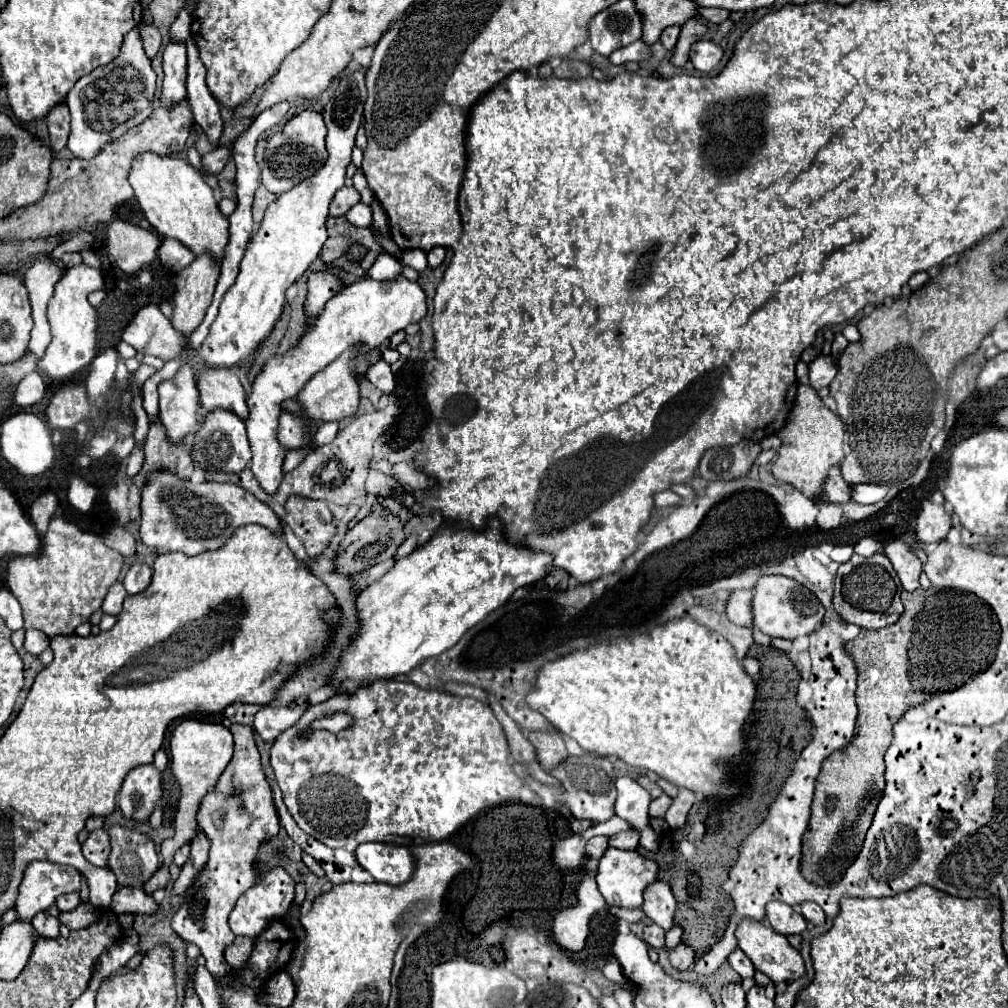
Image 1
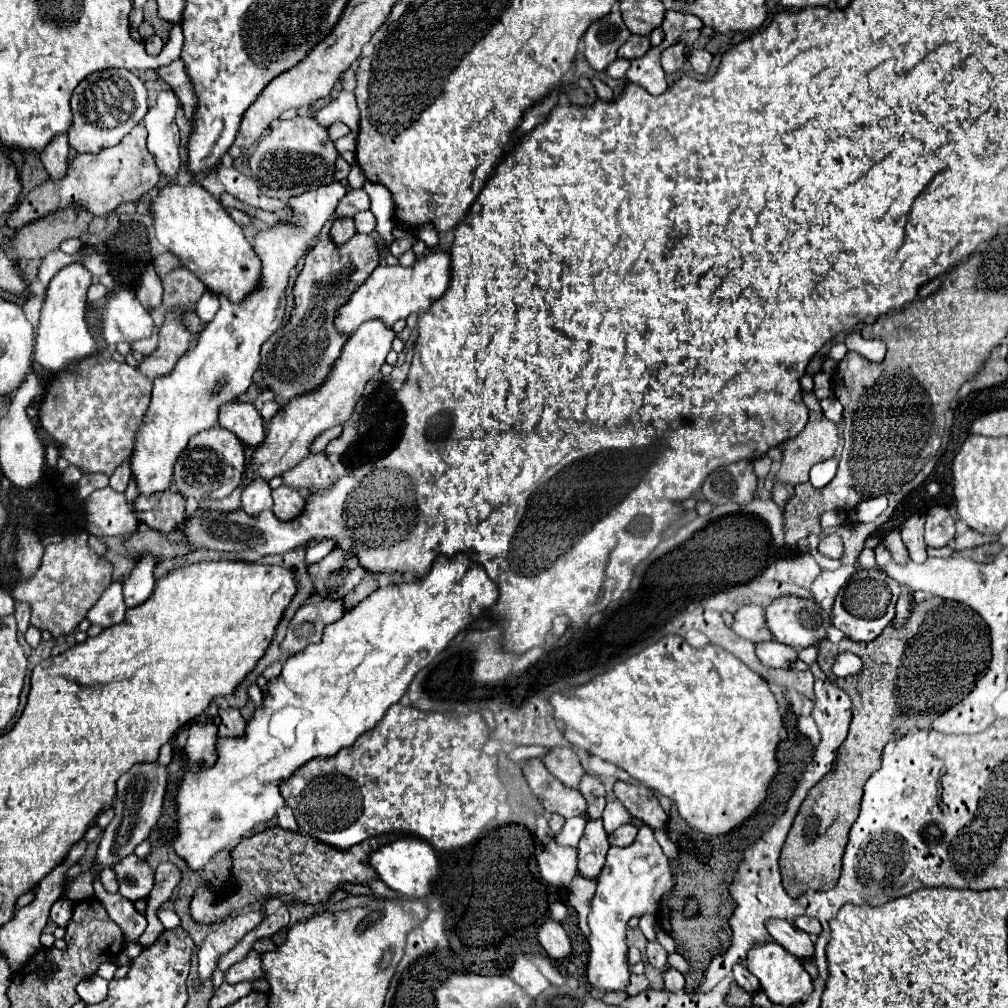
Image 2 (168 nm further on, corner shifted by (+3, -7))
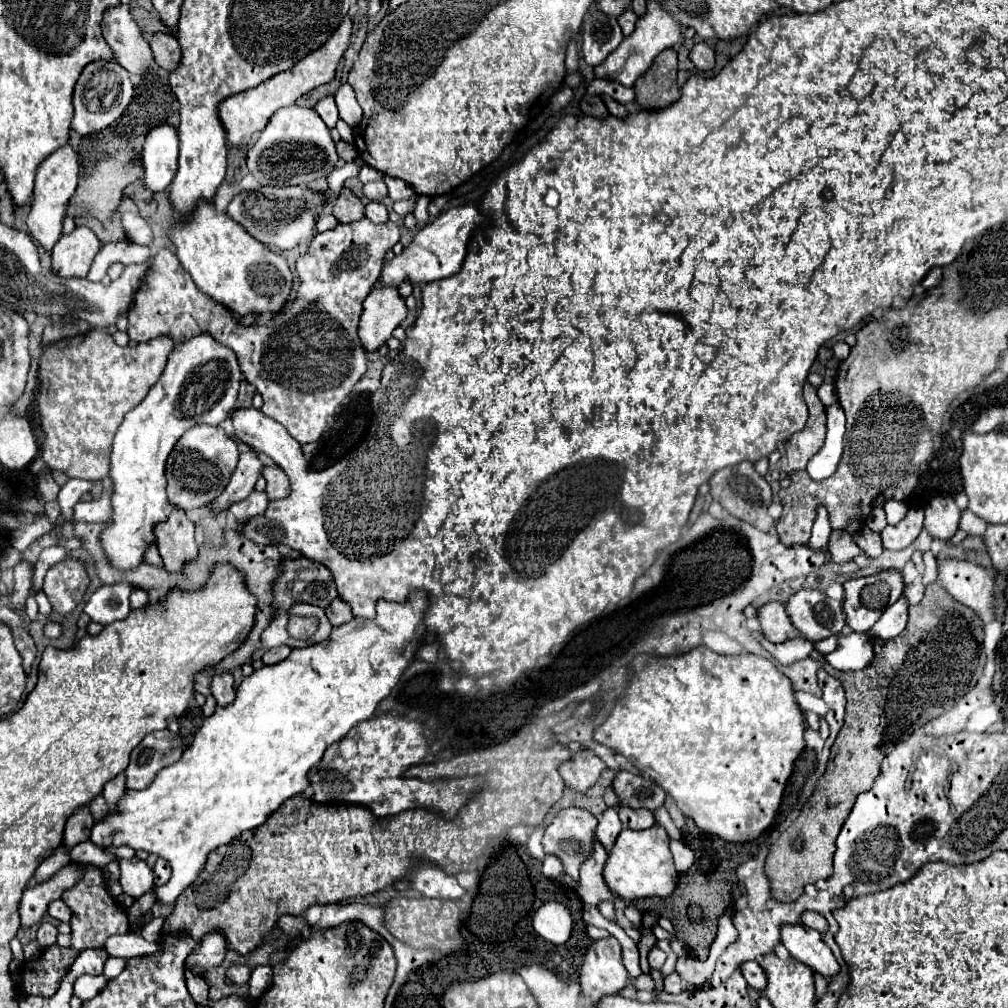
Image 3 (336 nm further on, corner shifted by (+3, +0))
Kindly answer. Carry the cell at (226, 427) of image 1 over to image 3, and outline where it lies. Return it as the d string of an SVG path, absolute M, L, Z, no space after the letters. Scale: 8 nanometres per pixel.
M195 425L177 441L167 459L165 473L169 503L177 505L183 511L191 511L213 503L229 483L229 477L233 475L237 461L239 461L237 443L221 427Z

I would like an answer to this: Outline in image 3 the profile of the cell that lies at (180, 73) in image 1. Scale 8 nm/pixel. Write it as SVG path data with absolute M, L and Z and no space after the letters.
M167 123L155 125L145 137L141 153L141 161L145 167L145 185L155 193L165 191L177 173L177 159L179 159L177 129Z

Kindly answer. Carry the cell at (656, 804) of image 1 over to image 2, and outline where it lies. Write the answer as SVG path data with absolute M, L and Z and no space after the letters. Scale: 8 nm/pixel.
M641 826L633 844L625 848L611 846L607 852L607 862L597 878L597 890L589 914L589 964L587 980L593 988L615 992L629 986L629 962L625 928L633 916L655 914L661 898L673 890L673 872L667 856L653 836L651 826Z

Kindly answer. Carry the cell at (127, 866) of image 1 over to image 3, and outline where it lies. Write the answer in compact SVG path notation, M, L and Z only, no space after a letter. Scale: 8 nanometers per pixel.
M133 857L133 859L121 859L119 865L121 865L119 883L123 887L123 893L137 899L153 887L153 869L145 861Z

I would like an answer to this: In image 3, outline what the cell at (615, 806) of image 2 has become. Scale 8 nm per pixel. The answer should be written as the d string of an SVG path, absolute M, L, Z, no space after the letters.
M605 809L599 815L599 825L597 825L597 839L605 845L605 849L609 851L611 845L615 843L615 837L619 835L619 831L623 829L619 815L615 809Z

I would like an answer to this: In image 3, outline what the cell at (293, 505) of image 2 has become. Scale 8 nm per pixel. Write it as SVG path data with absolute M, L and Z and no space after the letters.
M265 467L263 477L267 479L267 497L269 499L285 499L289 497L289 479L285 477L285 473L279 467Z

